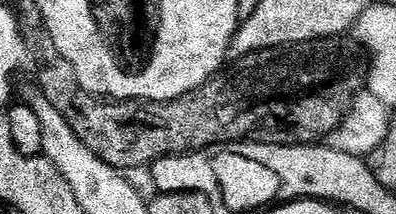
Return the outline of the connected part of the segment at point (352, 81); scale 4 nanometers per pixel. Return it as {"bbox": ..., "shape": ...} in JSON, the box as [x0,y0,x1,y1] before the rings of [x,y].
{"bbox":[38,36,370,171],"shape":[[[343,36],[323,37],[297,45],[263,49],[241,57],[227,73],[221,71],[204,85],[173,101],[117,101],[87,93],[76,81],[74,71],[63,63],[48,65],[40,73],[38,88],[50,107],[66,119],[78,139],[98,159],[113,169],[129,171],[151,166],[159,157],[197,153],[200,149],[234,141],[255,141],[258,145],[310,145],[323,142],[346,119],[354,99],[365,88],[370,72],[366,53],[355,40]]]}

